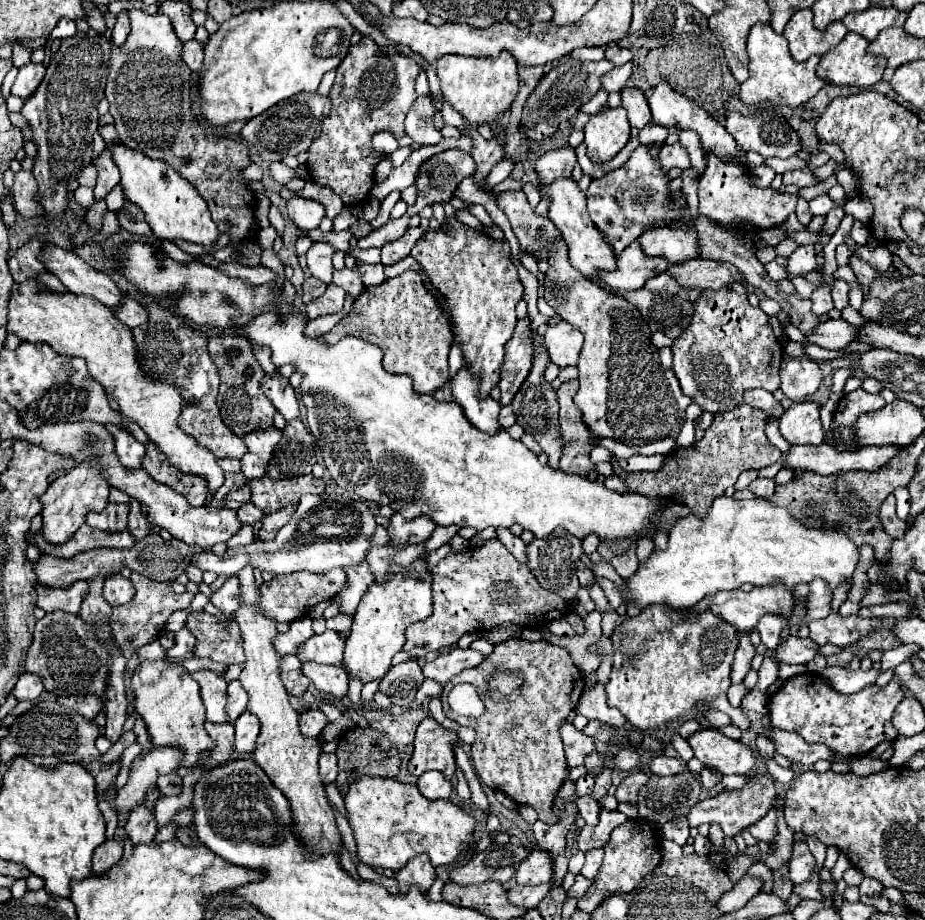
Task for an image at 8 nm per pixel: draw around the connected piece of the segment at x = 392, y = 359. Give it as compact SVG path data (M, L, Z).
M404 272L402 276L384 280L380 286L366 288L354 302L354 308L324 336L326 342L334 344L346 334L356 334L362 340L376 344L384 352L384 368L390 374L408 374L414 380L414 390L418 394L432 394L448 380L448 350L452 344L450 322L444 316L438 300L424 288L418 272Z

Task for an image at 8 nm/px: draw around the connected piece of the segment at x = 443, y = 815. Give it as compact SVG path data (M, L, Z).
M362 776L354 780L344 796L344 806L360 862L372 868L390 868L394 872L410 858L424 852L434 866L452 864L456 856L468 848L476 822L450 800L426 800L414 784L402 784L394 778Z

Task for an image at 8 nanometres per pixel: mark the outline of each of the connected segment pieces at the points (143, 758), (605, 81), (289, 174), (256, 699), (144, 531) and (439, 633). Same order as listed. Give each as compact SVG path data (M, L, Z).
M174 746L152 748L150 752L140 754L132 766L126 786L116 790L114 798L114 812L116 816L126 816L132 808L144 804L148 800L148 792L156 788L156 782L164 774L172 774L180 768L184 754Z
M632 62L624 66L616 66L602 78L602 88L606 92L620 92L626 86L626 80L630 78L630 74L632 74Z
M272 162L270 172L272 172L272 178L280 184L288 184L290 180L298 178L298 172L294 168L288 168L284 162Z
M246 564L244 570L236 574L240 580L240 608L234 612L234 620L240 626L242 644L246 652L246 664L240 674L240 682L248 692L248 712L256 714L260 720L260 736L256 740L256 750L252 758L264 768L264 772L270 776L276 788L280 788L292 806L292 816L296 822L296 834L304 840L308 846L310 858L318 858L320 854L334 852L338 854L340 848L340 832L336 828L334 814L330 810L330 804L326 800L324 784L318 776L318 756L320 746L314 738L304 738L298 730L298 712L288 702L288 692L282 686L280 676L280 662L282 656L274 648L274 638L278 636L278 622L274 618L268 618L260 608L260 588L256 586L252 566Z
M136 500L130 502L130 514L128 514L128 530L134 536L134 540L142 540L150 534L150 524L146 516L140 512L140 504Z
M488 540L468 552L448 554L432 570L434 590L434 612L424 622L412 624L406 630L404 650L412 658L426 656L428 652L454 646L460 636L470 632L490 632L496 626L516 624L532 628L564 618L572 604L562 600L558 594L544 590L526 564L512 558L512 554L498 540Z

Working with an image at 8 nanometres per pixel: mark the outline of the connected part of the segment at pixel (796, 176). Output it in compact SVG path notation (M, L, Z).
M800 168L800 170L788 170L782 174L782 182L788 186L788 184L796 184L800 188L806 188L806 186L812 186L816 184L816 178L812 176L812 172L808 168Z

